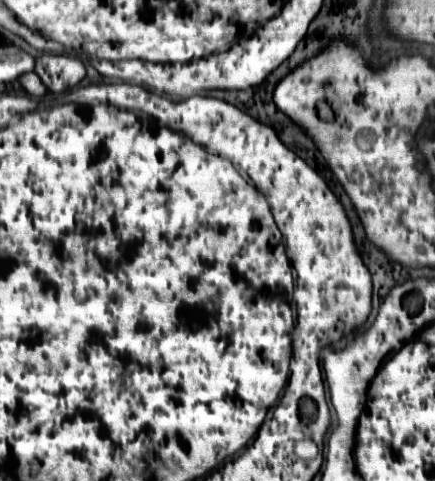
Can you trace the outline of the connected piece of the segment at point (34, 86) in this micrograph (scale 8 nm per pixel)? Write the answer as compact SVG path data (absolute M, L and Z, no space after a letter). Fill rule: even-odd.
M24 73L22 77L18 77L20 85L26 89L28 95L34 95L34 97L42 97L46 93L46 87L42 85L40 77L36 73Z

